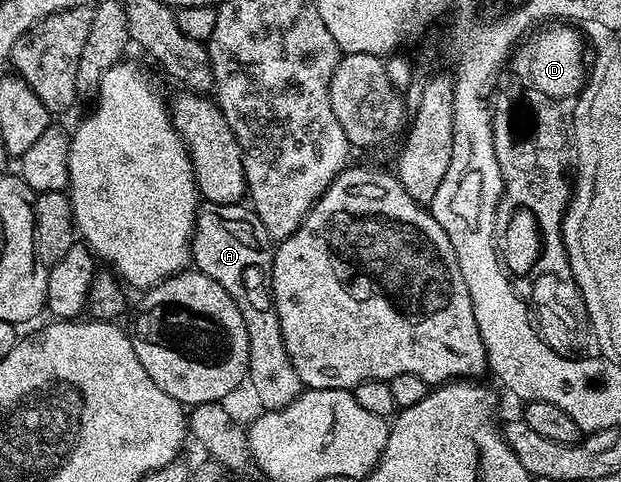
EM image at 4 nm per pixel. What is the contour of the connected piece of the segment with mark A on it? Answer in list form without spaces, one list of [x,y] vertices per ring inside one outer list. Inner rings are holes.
[[[243,204],[200,205],[195,217],[195,235],[191,238],[191,256],[194,269],[209,280],[217,280],[237,304],[249,332],[249,364],[247,382],[263,410],[283,410],[305,387],[297,368],[289,360],[285,340],[281,336],[281,320],[277,316],[275,298],[271,294],[271,273],[275,246],[265,224],[255,211]]]

